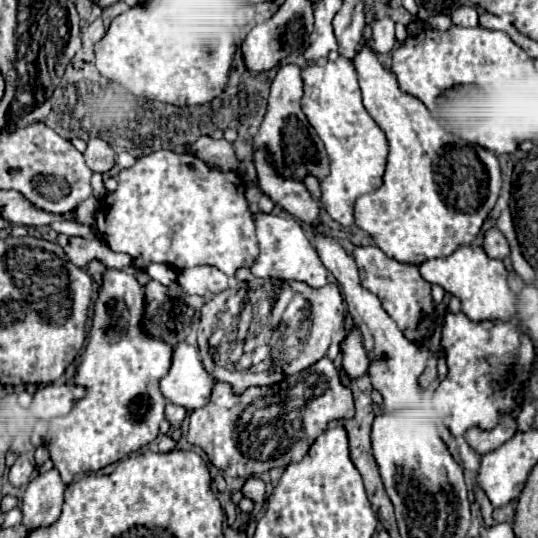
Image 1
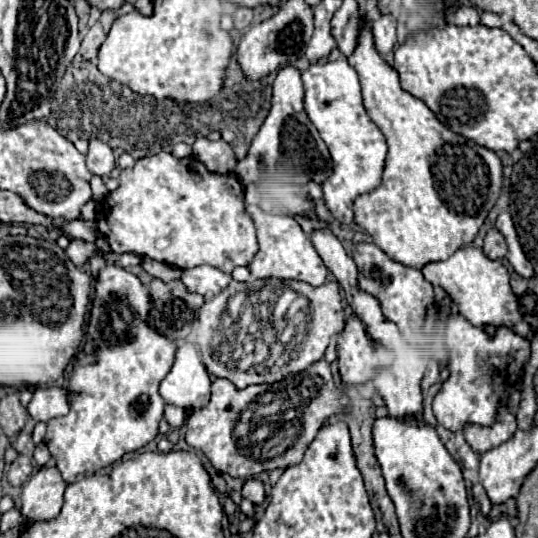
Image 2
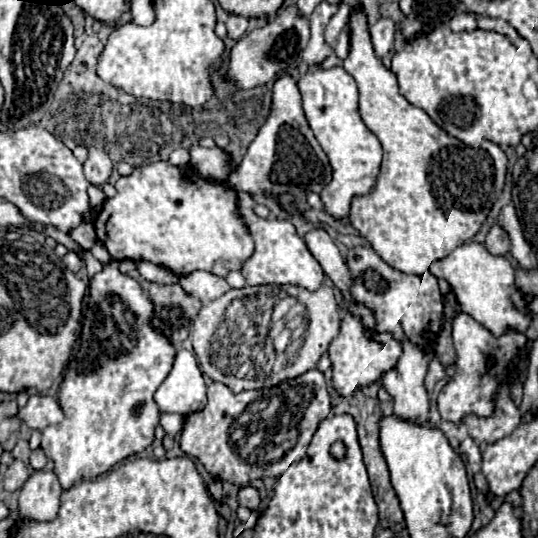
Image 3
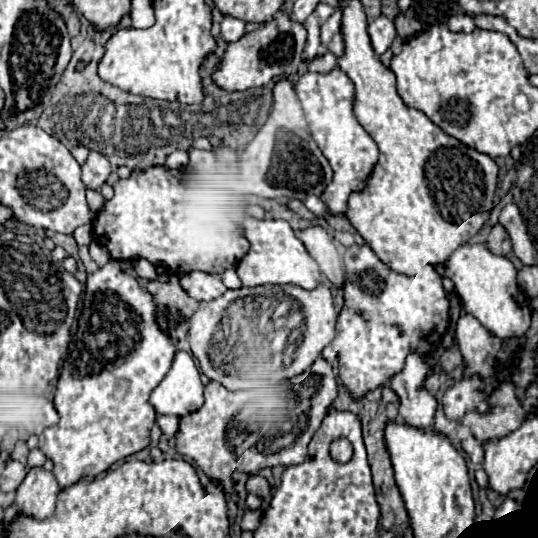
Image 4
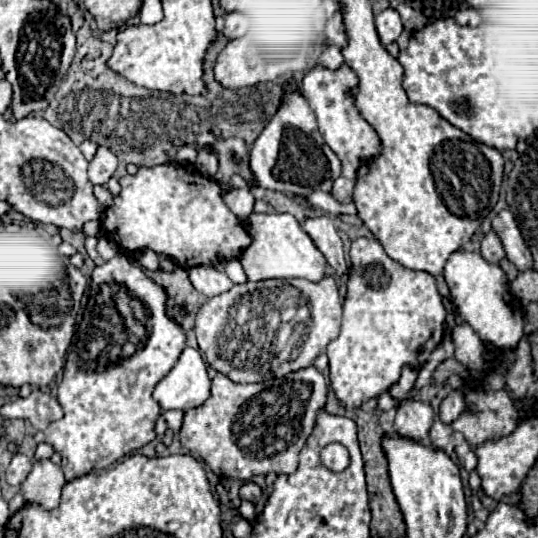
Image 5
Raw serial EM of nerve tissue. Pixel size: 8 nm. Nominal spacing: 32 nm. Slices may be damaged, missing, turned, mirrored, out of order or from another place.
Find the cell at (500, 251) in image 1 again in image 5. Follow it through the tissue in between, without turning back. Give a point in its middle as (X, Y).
(493, 251)

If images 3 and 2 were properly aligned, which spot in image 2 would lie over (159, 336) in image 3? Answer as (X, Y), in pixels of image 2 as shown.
(163, 330)

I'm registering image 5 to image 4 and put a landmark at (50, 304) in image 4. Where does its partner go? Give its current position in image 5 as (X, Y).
(56, 298)

